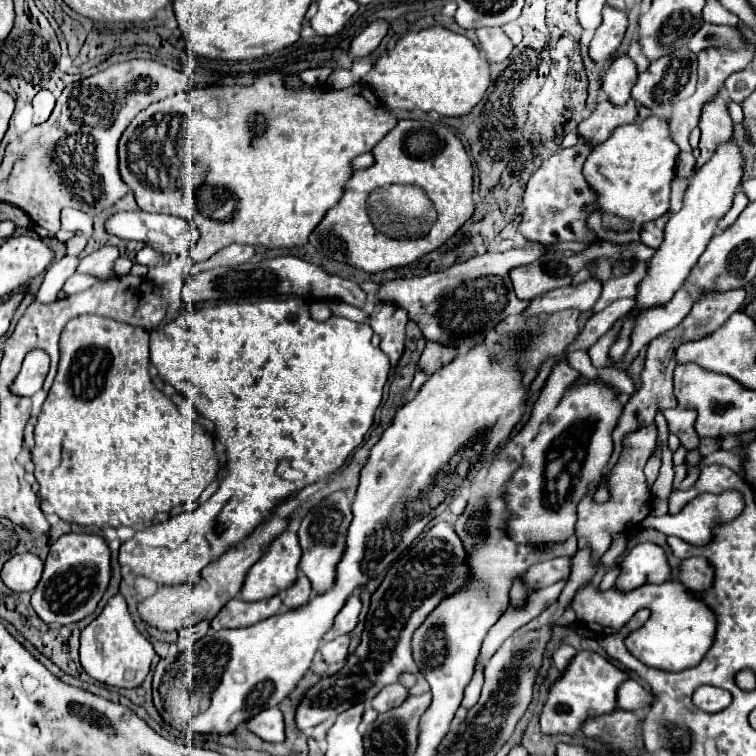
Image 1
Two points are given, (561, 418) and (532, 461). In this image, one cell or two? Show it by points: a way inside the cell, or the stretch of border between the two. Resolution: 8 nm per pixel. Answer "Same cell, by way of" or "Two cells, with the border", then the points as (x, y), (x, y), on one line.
Same cell, by way of (544, 440)

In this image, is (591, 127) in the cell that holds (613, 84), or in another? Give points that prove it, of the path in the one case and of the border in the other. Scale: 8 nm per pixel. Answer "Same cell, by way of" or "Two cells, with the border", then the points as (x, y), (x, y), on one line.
Two cells, with the border (604, 98), (607, 101), (610, 101), (613, 105), (618, 106), (624, 105), (631, 98)

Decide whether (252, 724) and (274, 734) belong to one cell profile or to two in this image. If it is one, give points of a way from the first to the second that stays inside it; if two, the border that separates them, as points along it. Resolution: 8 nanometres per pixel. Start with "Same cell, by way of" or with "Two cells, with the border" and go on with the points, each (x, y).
Same cell, by way of (263, 730)

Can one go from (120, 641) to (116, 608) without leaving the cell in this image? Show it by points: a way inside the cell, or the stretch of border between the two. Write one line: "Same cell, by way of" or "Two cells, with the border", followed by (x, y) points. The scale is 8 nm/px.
Same cell, by way of (124, 625)

